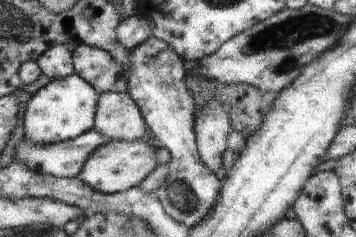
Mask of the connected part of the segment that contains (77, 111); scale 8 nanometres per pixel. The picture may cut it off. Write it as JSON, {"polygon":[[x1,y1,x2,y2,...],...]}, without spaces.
{"polygon":[[76,73,64,79,55,79,38,90,28,101,25,115,26,141,38,145,52,145,73,140,96,127,101,93,84,77]]}

